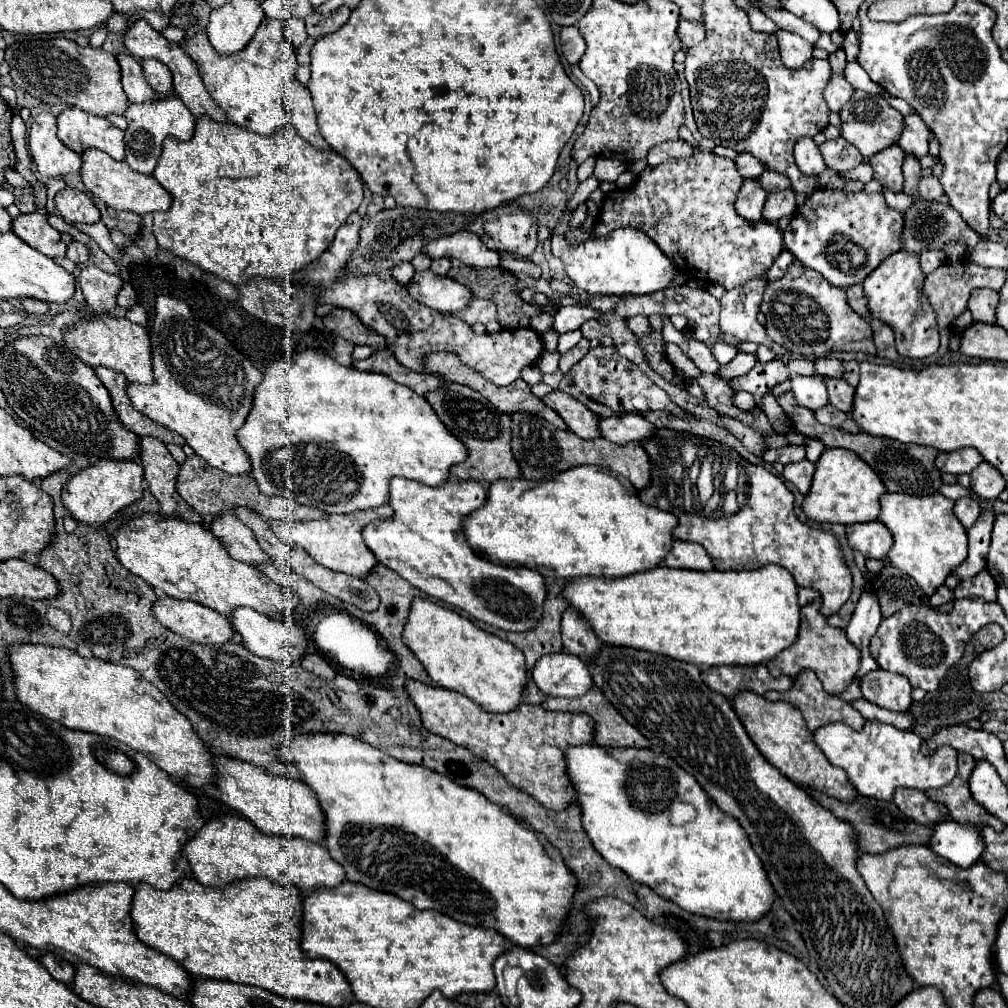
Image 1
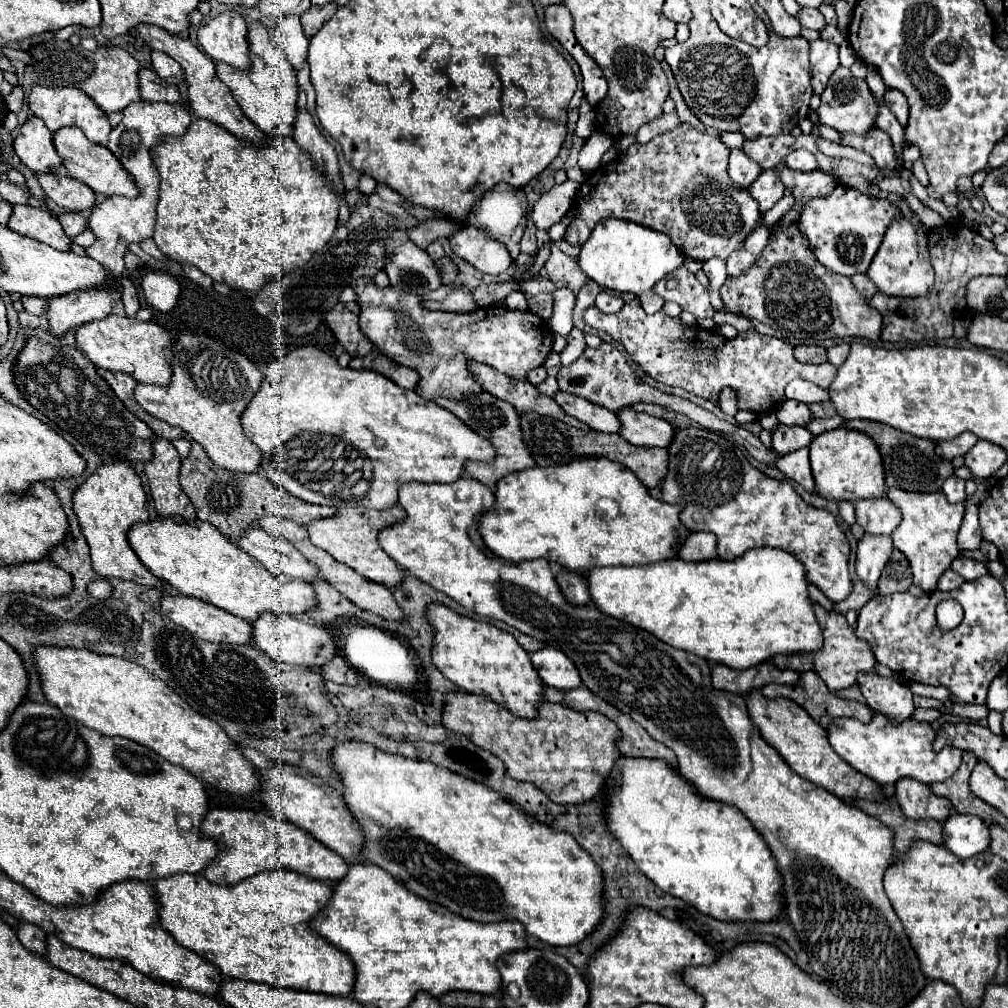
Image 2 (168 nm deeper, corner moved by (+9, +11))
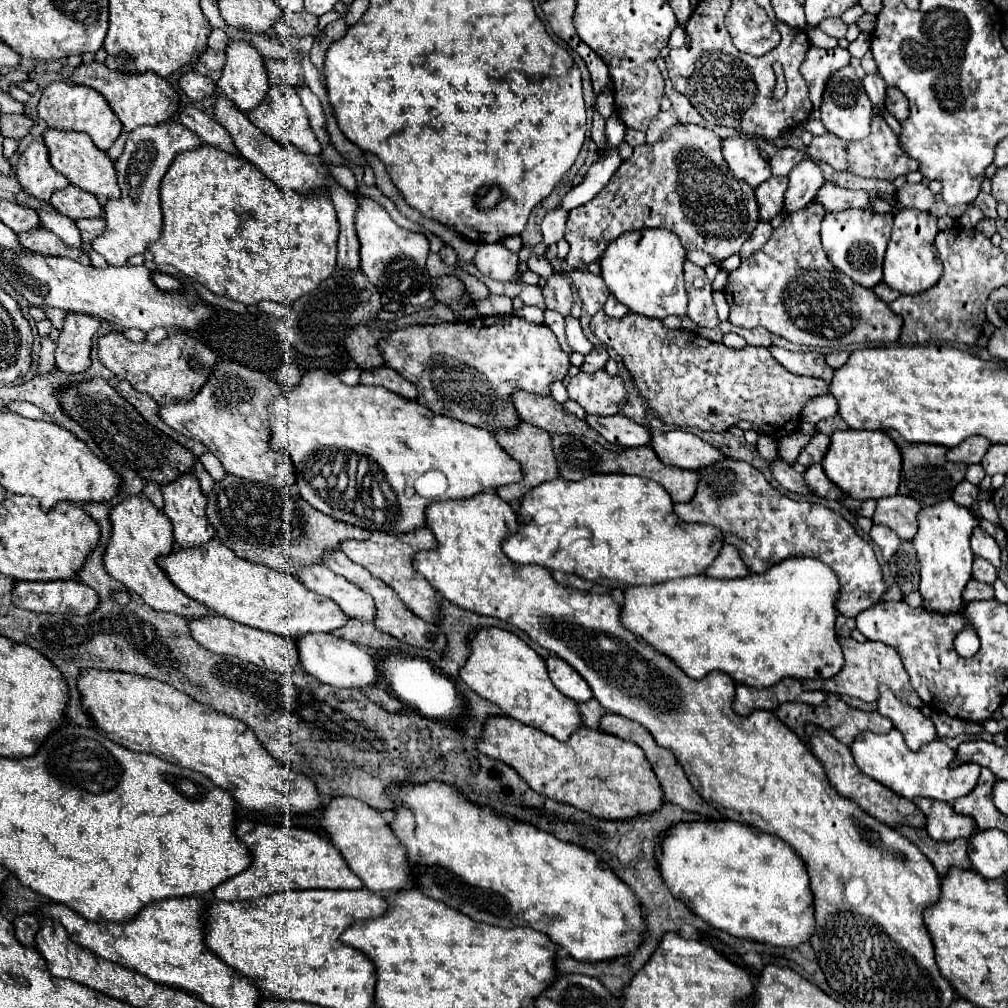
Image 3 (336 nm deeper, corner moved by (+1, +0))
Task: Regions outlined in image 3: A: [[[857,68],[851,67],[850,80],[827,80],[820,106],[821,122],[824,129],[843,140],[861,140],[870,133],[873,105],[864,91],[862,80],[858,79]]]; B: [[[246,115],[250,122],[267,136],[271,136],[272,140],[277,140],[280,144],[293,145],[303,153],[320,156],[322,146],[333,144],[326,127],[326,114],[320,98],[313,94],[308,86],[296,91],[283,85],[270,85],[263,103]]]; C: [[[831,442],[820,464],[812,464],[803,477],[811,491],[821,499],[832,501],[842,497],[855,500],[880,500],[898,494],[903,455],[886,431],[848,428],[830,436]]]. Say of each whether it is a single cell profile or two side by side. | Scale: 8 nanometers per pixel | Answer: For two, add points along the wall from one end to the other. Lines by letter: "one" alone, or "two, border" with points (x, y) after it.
A: one
B: two, border (298, 91), (297, 93), (307, 114), (310, 128), (322, 145)
C: two, border (821, 463), (820, 465), (824, 473), (845, 495)

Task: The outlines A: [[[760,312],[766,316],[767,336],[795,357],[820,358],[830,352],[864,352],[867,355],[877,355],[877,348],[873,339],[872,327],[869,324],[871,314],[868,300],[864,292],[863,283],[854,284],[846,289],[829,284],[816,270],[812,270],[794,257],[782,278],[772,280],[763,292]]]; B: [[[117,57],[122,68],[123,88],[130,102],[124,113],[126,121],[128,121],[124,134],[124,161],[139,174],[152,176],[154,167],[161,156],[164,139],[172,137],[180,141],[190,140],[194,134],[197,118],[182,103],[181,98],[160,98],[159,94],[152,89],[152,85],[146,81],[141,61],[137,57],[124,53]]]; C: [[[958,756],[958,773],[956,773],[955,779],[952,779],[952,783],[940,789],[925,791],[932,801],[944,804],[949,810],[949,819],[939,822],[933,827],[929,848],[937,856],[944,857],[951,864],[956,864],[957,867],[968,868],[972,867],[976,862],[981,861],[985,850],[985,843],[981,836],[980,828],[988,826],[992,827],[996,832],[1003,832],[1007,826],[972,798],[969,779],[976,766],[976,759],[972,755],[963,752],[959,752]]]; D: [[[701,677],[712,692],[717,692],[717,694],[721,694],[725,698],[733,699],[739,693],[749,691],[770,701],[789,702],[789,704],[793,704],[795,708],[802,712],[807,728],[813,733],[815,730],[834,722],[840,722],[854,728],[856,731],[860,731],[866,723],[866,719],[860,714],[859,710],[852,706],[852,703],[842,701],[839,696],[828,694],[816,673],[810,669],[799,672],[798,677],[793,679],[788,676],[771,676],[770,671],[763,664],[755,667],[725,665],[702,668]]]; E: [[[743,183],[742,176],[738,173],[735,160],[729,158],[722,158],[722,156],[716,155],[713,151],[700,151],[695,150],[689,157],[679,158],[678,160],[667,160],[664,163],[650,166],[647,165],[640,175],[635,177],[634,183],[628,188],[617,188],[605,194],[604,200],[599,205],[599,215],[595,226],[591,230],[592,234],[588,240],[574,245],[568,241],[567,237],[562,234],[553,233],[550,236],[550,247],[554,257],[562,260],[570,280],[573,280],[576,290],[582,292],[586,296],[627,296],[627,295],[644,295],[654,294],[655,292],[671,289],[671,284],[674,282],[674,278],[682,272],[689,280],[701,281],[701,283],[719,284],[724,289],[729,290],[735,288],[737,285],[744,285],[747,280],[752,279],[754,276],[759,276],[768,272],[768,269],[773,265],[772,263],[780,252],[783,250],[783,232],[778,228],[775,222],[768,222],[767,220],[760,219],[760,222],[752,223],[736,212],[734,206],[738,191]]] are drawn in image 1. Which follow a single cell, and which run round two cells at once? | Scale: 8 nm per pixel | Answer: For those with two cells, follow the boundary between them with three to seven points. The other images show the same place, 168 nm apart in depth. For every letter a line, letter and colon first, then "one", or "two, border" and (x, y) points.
A: two, border (845, 289), (849, 305), (867, 320)
B: two, border (159, 98), (150, 102), (130, 103)
C: two, border (949, 819), (959, 823), (971, 824), (979, 828)
D: two, border (794, 679), (788, 689), (784, 691), (769, 690), (763, 695)
E: two, border (592, 237), (605, 235), (621, 226), (639, 229), (669, 258), (678, 273)

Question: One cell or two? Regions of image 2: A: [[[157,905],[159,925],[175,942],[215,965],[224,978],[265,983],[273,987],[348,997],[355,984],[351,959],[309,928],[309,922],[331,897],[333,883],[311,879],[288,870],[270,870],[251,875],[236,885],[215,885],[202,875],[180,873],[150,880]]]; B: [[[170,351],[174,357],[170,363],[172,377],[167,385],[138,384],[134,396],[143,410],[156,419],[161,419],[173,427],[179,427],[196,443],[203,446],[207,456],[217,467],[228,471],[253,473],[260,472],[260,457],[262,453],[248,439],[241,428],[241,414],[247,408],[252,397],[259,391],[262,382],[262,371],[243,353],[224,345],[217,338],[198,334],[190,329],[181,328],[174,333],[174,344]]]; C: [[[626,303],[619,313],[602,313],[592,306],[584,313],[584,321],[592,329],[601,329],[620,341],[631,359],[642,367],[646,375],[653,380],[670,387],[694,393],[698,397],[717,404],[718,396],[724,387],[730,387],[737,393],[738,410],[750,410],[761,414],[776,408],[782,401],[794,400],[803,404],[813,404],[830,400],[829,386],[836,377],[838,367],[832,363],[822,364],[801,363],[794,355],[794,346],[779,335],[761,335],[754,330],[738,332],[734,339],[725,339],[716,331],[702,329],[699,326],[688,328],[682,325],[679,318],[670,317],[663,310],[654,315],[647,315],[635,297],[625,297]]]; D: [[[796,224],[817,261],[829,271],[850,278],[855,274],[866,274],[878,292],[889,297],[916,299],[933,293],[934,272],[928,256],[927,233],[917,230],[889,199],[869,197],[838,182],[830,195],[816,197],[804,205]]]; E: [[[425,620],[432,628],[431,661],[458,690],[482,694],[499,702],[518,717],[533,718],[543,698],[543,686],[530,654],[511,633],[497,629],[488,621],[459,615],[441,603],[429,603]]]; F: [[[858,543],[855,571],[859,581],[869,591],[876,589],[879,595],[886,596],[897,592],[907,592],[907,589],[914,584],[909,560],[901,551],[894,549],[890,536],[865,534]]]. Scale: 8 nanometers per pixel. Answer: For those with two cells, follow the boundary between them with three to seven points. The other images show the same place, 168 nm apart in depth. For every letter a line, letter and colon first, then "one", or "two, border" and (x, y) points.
A: one
B: one
C: two, border (827, 390), (820, 388), (810, 380), (796, 377), (783, 388), (786, 399)
D: two, border (901, 217), (898, 217), (886, 229), (877, 252), (866, 268), (866, 273)
E: one
F: two, border (894, 549), (880, 573), (877, 583), (878, 589)

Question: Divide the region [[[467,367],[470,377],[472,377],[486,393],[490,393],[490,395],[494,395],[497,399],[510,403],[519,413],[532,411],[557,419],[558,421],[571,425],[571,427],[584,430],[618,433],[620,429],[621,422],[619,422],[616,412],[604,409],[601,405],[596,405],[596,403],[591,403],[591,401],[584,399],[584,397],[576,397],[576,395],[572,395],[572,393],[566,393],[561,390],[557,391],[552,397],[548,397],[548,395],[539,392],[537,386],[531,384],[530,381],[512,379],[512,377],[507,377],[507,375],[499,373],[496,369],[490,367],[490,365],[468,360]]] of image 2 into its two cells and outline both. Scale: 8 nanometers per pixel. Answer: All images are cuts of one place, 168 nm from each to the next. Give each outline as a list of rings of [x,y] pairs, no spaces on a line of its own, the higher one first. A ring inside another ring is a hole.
[[[467,361],[470,377],[476,381],[490,395],[513,405],[517,412],[532,411],[540,415],[546,415],[557,419],[571,427],[590,430],[588,425],[578,421],[563,411],[563,408],[553,401],[552,397],[544,395],[537,390],[537,386],[528,380],[512,379],[496,369],[478,363],[478,361]]]
[[[557,391],[552,395],[553,401],[556,401],[563,411],[571,417],[575,417],[578,421],[582,421],[584,425],[588,425],[590,430],[603,433],[618,433],[621,422],[616,412],[604,409],[601,405],[591,403],[584,397],[576,397],[572,393]]]

